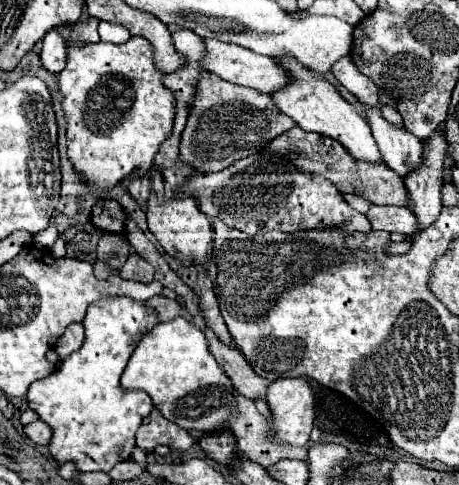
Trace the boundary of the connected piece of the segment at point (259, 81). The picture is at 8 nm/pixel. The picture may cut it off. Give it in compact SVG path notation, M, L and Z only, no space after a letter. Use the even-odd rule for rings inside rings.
M206 38L202 42L204 42L204 48L206 48L206 54L200 60L200 66L204 70L220 76L226 82L246 86L246 88L254 88L254 90L264 92L264 94L272 94L272 92L276 92L276 90L280 90L288 84L288 74L270 56L262 56L262 54L252 52L252 50L240 48L236 44L226 44L226 42L220 42L220 40L214 40L214 38L212 40Z

